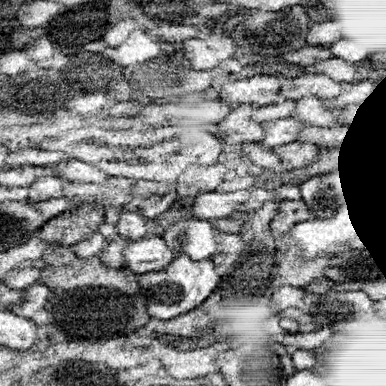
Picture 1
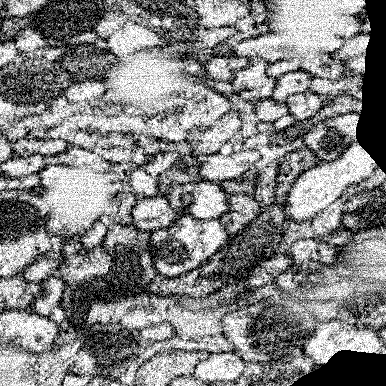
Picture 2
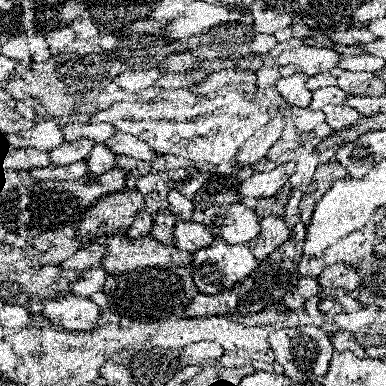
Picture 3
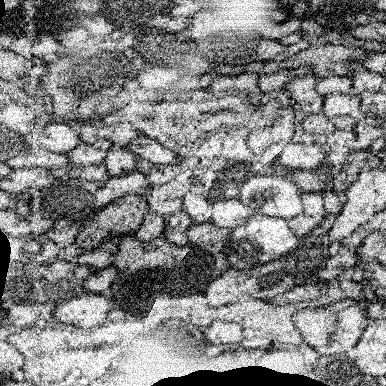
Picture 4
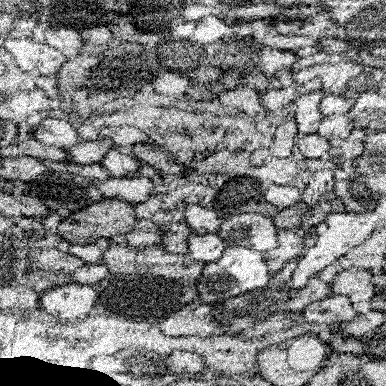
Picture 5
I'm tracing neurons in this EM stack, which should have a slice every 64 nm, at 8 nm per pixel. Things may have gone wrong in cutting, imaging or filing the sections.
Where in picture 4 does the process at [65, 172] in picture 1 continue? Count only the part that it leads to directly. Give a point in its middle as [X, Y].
[143, 148]

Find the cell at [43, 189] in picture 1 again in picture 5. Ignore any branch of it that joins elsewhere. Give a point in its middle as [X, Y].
[119, 164]

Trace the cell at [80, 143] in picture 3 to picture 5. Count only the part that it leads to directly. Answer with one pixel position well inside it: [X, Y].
[85, 153]

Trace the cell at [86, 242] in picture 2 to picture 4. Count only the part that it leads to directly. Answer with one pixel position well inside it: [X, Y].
[153, 226]

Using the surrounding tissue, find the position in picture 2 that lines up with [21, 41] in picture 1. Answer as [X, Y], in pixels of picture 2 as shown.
[1, 32]

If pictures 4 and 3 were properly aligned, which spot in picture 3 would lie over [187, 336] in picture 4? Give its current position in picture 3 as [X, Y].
[165, 361]

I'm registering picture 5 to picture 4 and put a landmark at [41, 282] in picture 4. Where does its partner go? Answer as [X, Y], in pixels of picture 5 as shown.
[23, 264]

